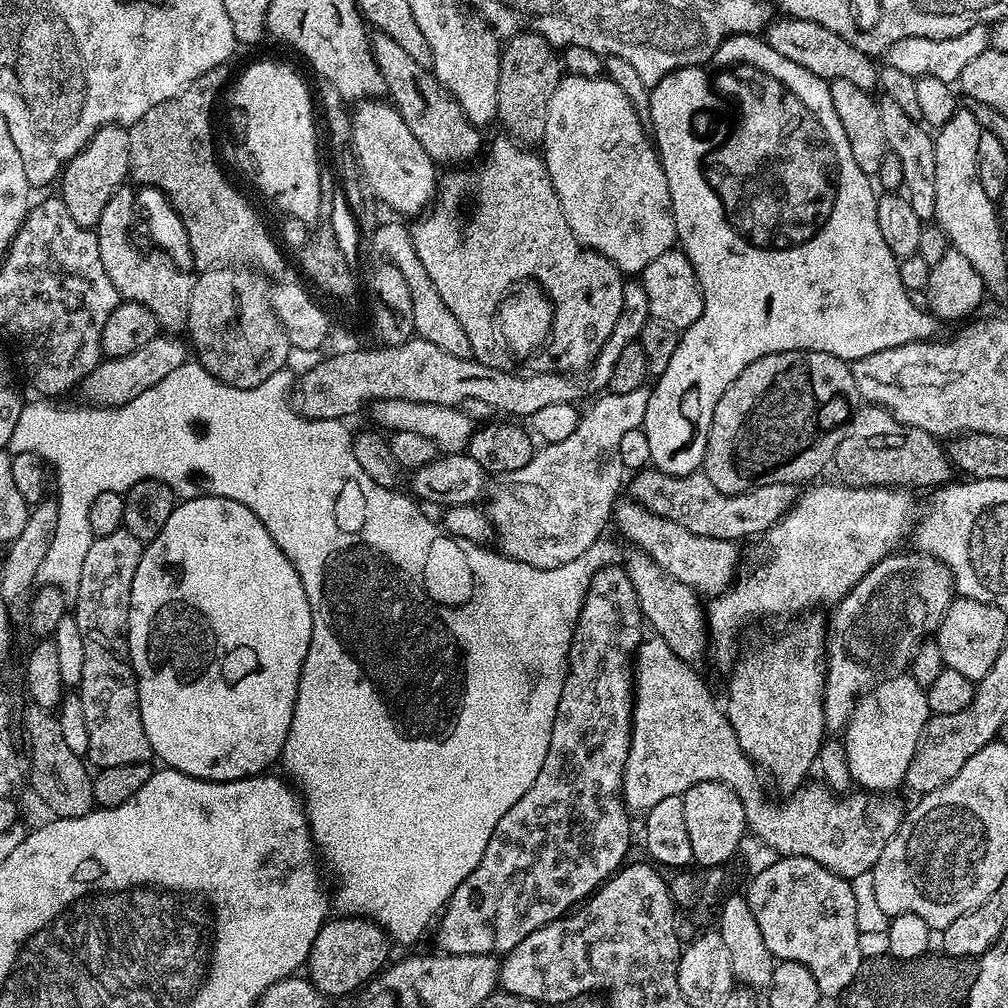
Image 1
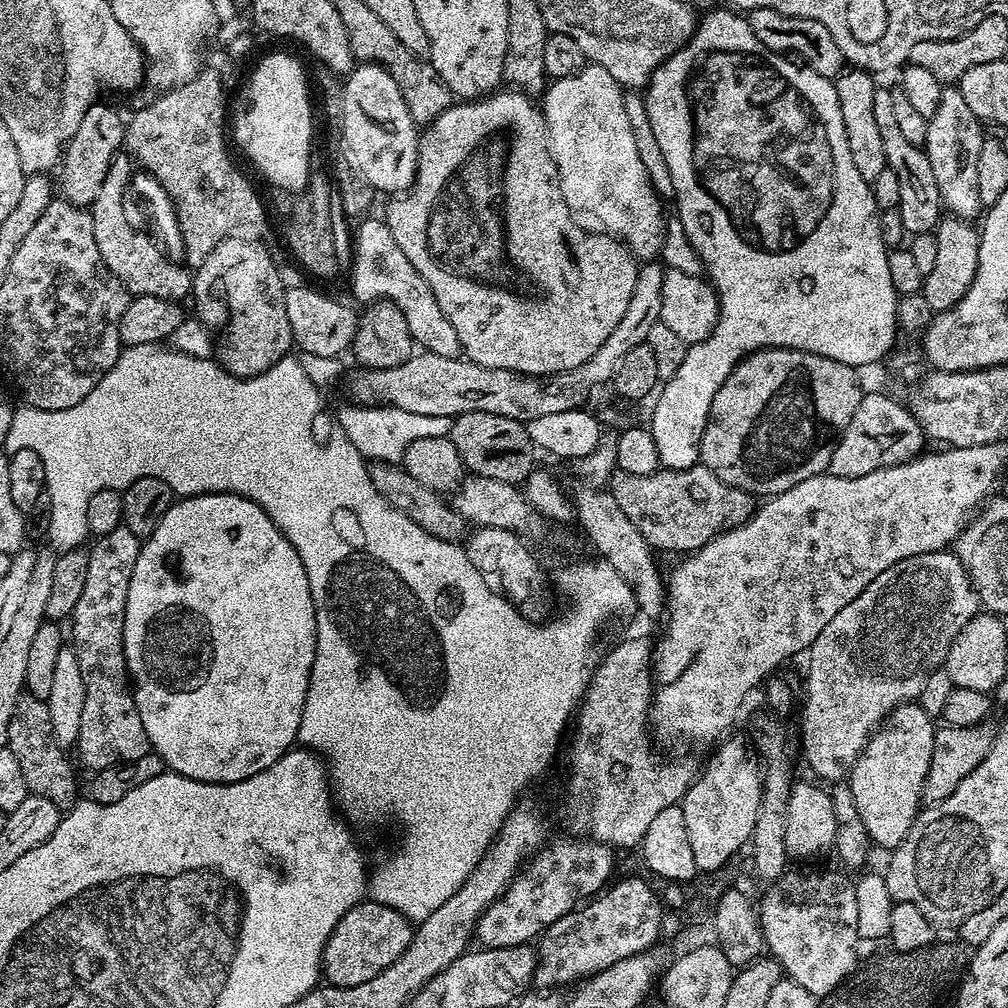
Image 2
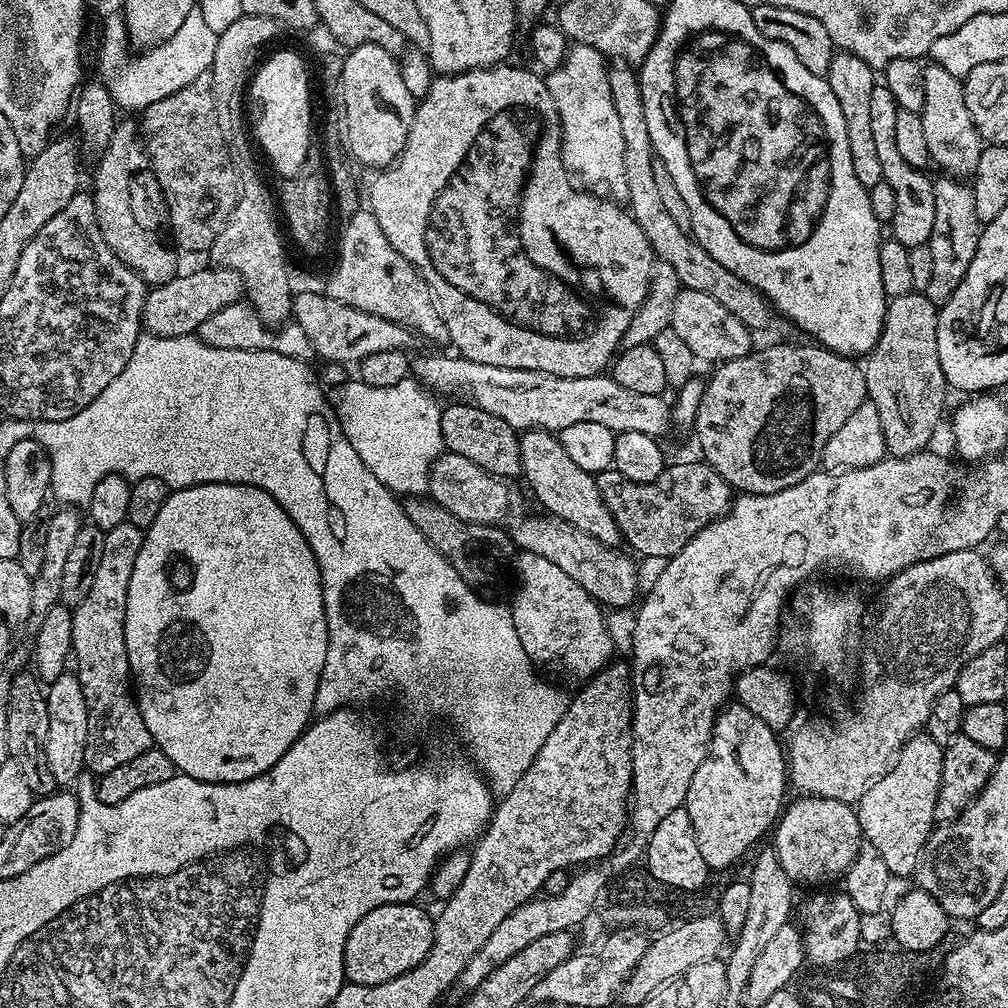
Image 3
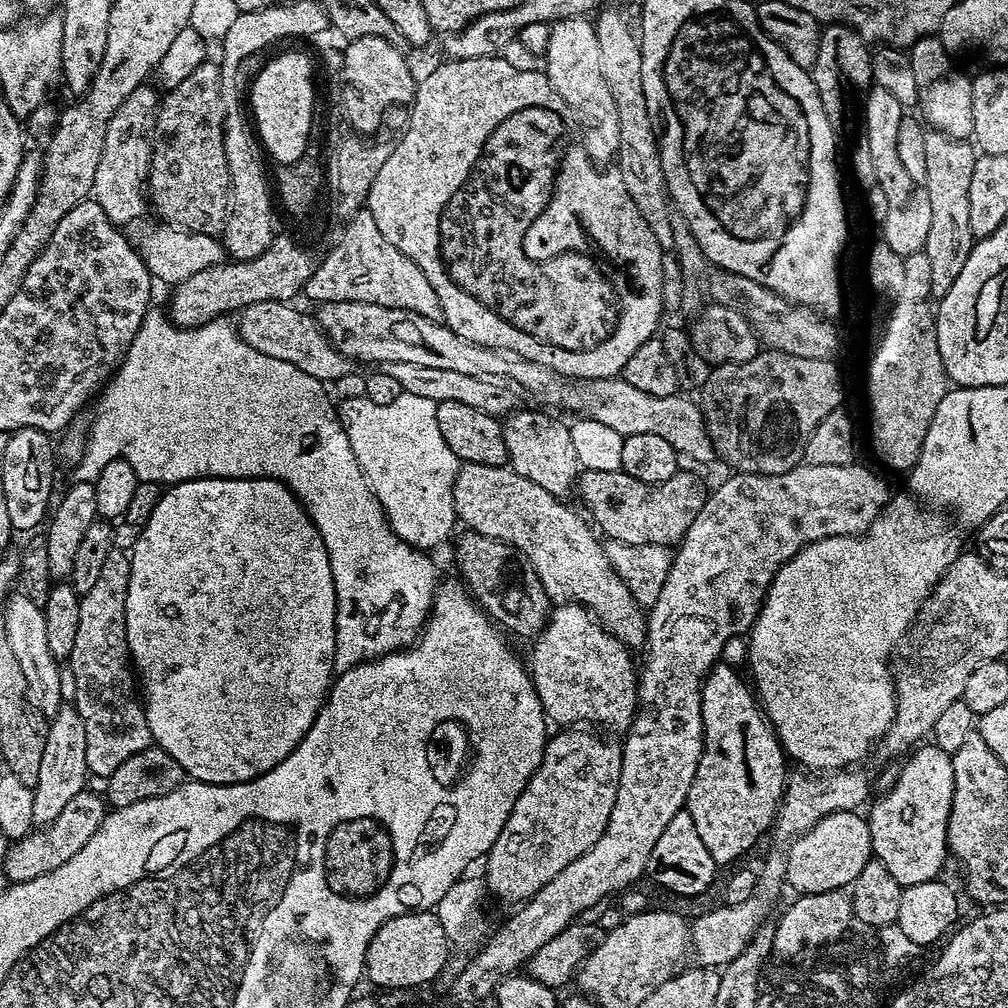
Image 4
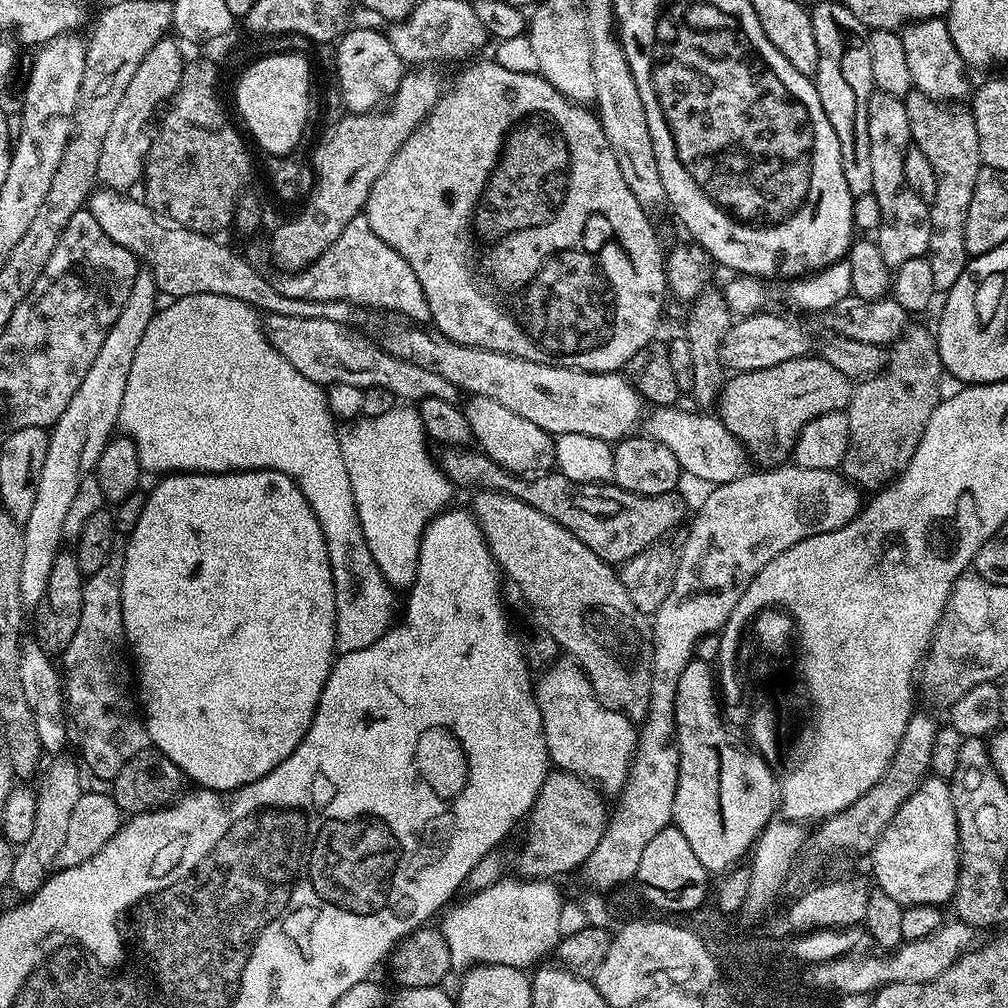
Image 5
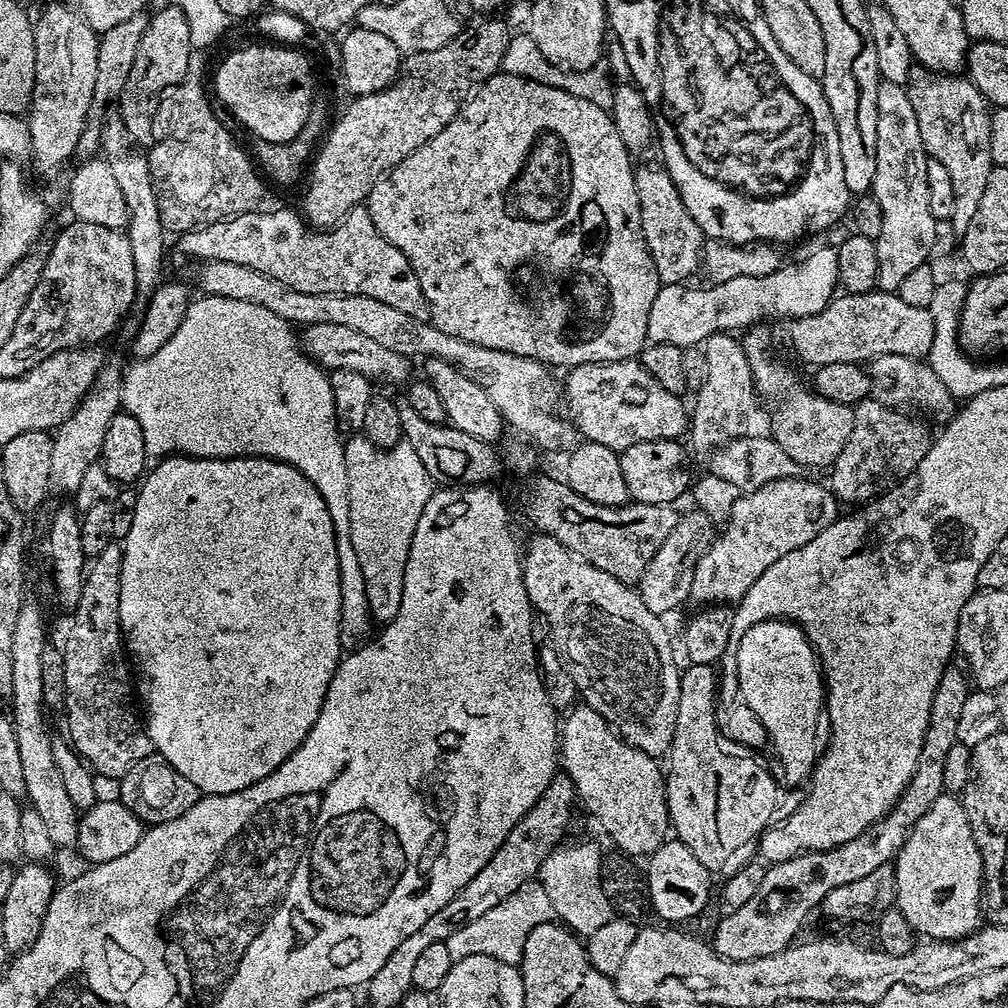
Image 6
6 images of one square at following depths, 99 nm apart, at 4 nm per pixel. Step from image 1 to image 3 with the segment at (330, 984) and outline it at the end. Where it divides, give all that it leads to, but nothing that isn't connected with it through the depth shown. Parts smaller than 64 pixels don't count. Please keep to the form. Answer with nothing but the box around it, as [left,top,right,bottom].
[343,903,433,986]

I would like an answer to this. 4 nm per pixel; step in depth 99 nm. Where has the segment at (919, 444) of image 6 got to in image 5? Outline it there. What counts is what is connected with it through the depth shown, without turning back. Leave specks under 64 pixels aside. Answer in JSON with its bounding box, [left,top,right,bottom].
[841,326,944,490]

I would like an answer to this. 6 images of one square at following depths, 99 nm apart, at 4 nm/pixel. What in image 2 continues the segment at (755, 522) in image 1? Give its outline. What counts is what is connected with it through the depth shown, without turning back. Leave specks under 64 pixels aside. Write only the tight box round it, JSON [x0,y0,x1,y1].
[606,462,758,553]

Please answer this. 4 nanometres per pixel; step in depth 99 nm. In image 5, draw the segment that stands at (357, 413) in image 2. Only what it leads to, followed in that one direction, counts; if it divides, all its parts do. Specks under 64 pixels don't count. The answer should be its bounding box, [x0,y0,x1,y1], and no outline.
[338,406,454,590]

